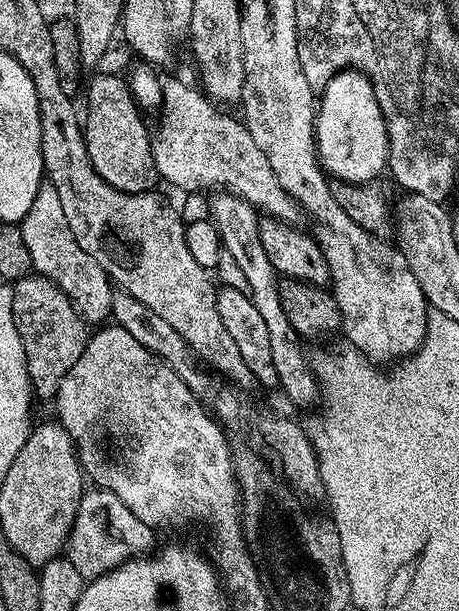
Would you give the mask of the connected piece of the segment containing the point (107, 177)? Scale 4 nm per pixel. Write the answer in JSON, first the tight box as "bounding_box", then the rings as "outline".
{"bounding_box":[82,75,158,193],"outline":[[[96,75],[87,80],[88,112],[83,112],[82,126],[84,140],[90,161],[102,177],[114,189],[126,193],[142,193],[153,190],[158,183],[156,162],[152,152],[150,127],[144,124],[141,108],[138,106],[127,82],[116,75]]]}

